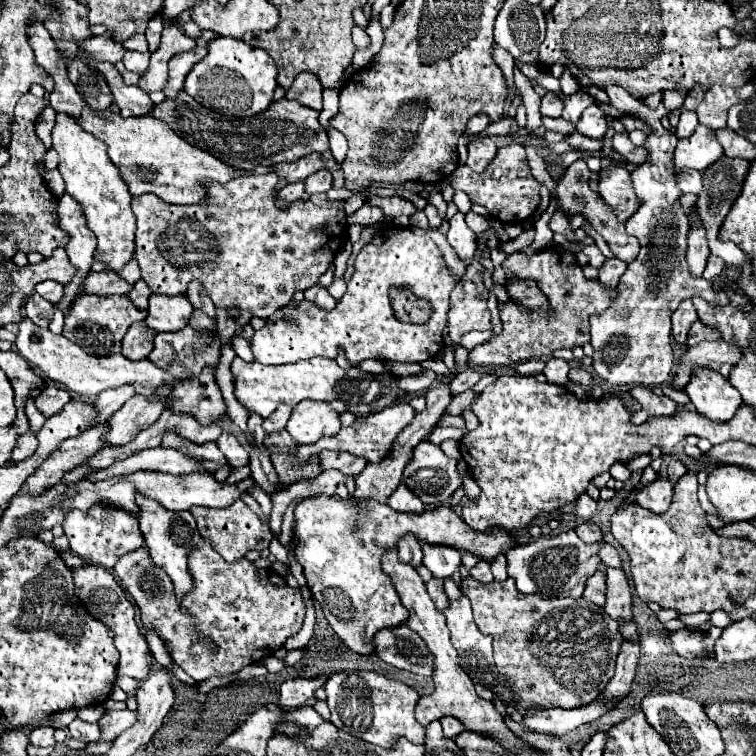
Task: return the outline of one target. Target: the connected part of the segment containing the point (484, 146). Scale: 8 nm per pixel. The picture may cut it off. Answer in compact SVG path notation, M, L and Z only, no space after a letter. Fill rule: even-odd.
M491 138L485 140L475 140L469 144L469 158L467 158L467 166L475 172L483 172L487 168L487 164L493 160L493 156L497 154L497 146Z

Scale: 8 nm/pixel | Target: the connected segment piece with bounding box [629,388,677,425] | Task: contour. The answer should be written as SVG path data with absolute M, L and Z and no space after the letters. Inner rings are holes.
M633 388L629 392L637 402L641 402L641 410L631 416L631 423L641 425L651 416L671 416L677 412L677 404L667 396L655 396L649 388Z

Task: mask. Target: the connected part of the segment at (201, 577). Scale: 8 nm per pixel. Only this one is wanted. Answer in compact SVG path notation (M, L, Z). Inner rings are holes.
M205 538L191 550L189 570L193 588L191 594L179 602L173 582L151 562L145 546L121 556L113 574L137 602L143 628L155 632L165 642L173 662L197 682L205 682L211 676L227 676L261 662L261 658L271 656L289 636L301 630L305 616L301 592L291 588L285 578L273 570L257 568L247 558L225 562ZM195 566L199 566L199 574L195 574ZM201 636L209 638L215 648L201 646Z

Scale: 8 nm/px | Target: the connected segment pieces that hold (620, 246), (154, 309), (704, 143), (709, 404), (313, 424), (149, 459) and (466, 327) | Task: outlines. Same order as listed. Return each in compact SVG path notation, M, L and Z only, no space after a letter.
M575 160L575 162L567 168L565 178L563 178L563 180L559 182L559 186L557 186L557 194L559 194L559 200L561 200L561 204L563 204L563 212L571 212L571 214L581 212L581 214L585 214L587 220L593 224L593 228L605 238L605 242L609 244L611 252L613 252L617 258L621 258L623 262L629 264L629 262L633 262L633 260L637 258L637 254L639 254L639 240L637 240L635 236L629 236L629 234L625 232L625 224L621 224L621 222L617 220L617 216L611 212L611 208L609 208L597 194L593 194L593 192L589 190L589 176L591 176L591 170L587 168L585 160Z
M159 296L149 298L145 324L155 332L177 332L189 324L193 306L187 296Z
M699 124L697 130L689 138L679 140L673 162L675 162L675 170L699 170L699 172L703 172L707 166L711 166L721 156L723 156L723 148L719 146L719 142L715 138L715 130L709 128L709 126Z
M695 370L685 392L697 412L713 422L729 422L739 410L739 404L743 404L739 390L713 370Z
M313 400L299 402L287 424L287 432L297 444L315 444L323 436L333 436L339 428L339 414L329 404Z
M159 446L159 448L135 452L133 456L125 458L125 460L115 460L109 468L95 470L95 472L87 474L85 478L91 480L91 482L99 482L99 480L139 472L139 470L157 470L157 472L169 472L169 474L191 474L193 470L203 470L203 468L197 466L193 460L183 458L181 452L167 450L167 448Z
M473 260L463 280L451 292L451 310L447 316L449 338L459 344L461 336L471 330L491 330L491 312L487 308L487 288L483 286L484 267Z

